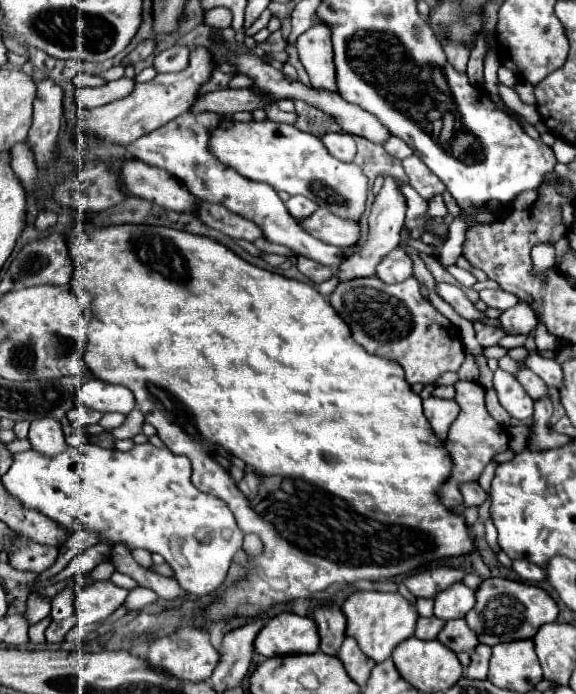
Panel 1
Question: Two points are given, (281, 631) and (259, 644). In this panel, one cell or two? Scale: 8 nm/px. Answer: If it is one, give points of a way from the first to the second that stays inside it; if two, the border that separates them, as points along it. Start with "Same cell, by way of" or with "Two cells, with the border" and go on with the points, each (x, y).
Same cell, by way of (263, 638)

